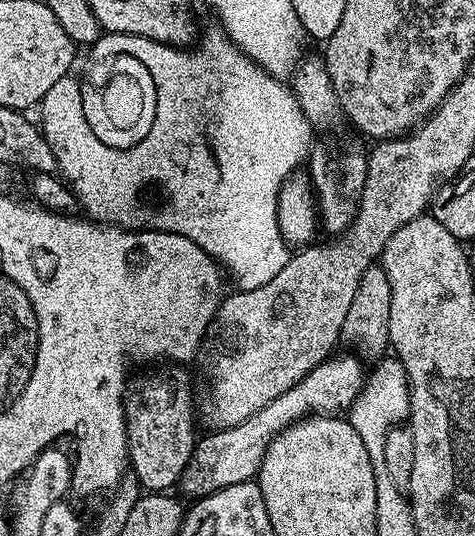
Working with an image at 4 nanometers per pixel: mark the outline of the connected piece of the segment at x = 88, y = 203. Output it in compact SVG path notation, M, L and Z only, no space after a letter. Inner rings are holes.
M214 26L204 36L205 33L192 50L167 44L152 45L151 50L161 60L159 64L154 56L148 66L159 90L161 116L157 115L155 123L161 124L161 128L157 128L161 136L153 132L153 148L137 148L145 164L117 164L113 152L101 148L101 144L93 140L93 132L87 127L84 116L80 115L78 84L71 74L59 78L59 82L55 82L42 98L39 127L51 146L51 154L55 154L57 172L77 193L80 207L83 212L85 208L84 215L88 219L130 230L177 232L191 238L191 242L213 257L228 275L229 272L233 275L237 283L234 285L240 291L246 292L267 286L267 282L287 266L291 248L279 230L277 199L285 179L308 161L315 144L315 130L286 81L278 80L263 70L263 66L247 58L247 54L240 52L220 27ZM181 144L193 144L193 148L197 148L193 156L221 156L221 160L225 160L225 184L221 184L221 188L177 188L177 148L181 148ZM213 144L217 144L221 152L205 152L205 148L213 148ZM148 184L161 188L165 195L165 201L158 208L148 208L141 201Z

